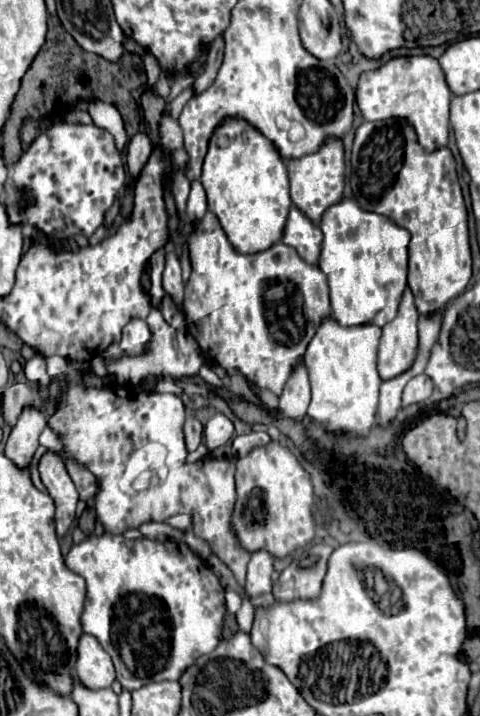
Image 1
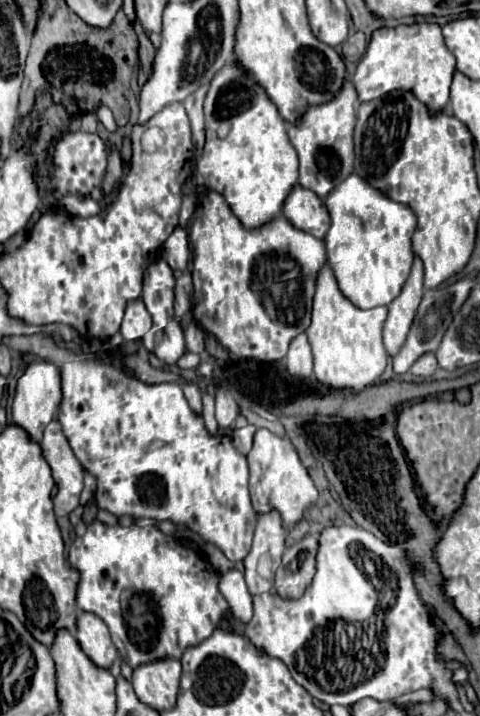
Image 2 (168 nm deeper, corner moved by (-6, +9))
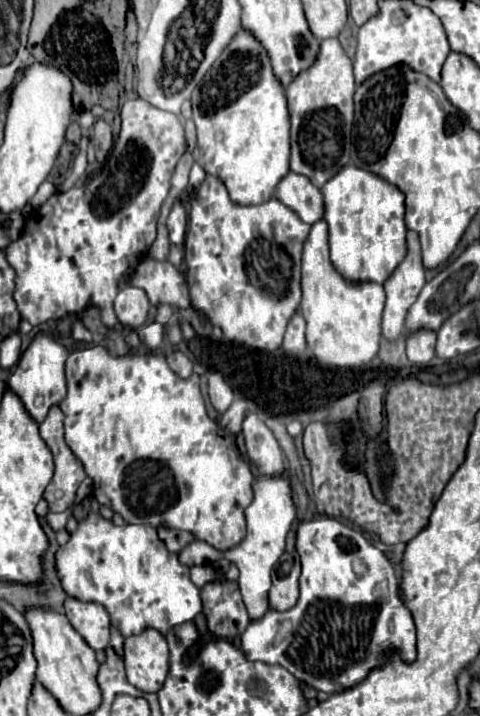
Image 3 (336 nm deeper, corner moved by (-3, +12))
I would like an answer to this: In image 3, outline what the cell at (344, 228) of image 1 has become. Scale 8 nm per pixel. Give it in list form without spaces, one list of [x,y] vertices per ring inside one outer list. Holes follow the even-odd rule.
[[[346,164],[338,176],[322,186],[324,196],[324,220],[330,232],[330,260],[334,268],[348,282],[376,282],[384,284],[398,264],[406,258],[406,224],[404,224],[404,196],[390,182],[360,170],[354,164]]]

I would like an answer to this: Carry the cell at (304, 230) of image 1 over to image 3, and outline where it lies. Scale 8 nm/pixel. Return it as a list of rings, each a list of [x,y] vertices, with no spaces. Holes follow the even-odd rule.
[[[290,172],[282,178],[282,182],[276,186],[274,194],[284,206],[288,206],[292,212],[298,214],[300,220],[306,224],[314,224],[324,218],[324,200],[322,192],[306,180],[306,176],[298,176]]]

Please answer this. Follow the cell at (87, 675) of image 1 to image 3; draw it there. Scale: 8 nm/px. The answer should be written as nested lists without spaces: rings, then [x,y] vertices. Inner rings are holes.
[[[66,598],[64,612],[72,628],[86,640],[90,648],[104,650],[110,644],[110,618],[106,608],[100,604],[86,604],[74,598]]]

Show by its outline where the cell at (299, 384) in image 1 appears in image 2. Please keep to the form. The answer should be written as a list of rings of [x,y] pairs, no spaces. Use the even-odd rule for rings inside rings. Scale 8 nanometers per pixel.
[[[301,333],[293,339],[293,343],[289,345],[289,351],[285,355],[285,365],[287,371],[293,377],[299,379],[309,379],[313,373],[313,355],[311,355],[311,347],[307,343],[307,335]]]

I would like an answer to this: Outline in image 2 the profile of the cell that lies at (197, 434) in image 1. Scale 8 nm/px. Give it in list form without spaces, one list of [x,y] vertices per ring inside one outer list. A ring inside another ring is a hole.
[[[183,383],[183,393],[189,401],[189,405],[193,407],[193,411],[201,413],[201,387],[197,383]]]

